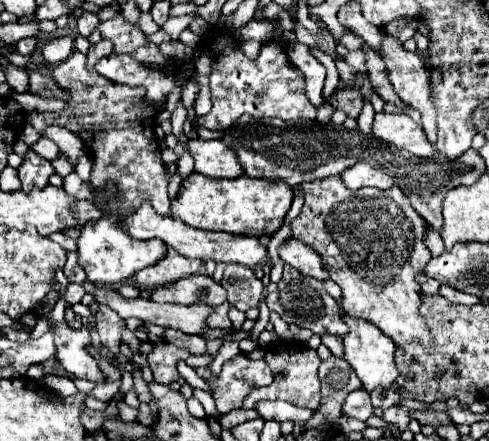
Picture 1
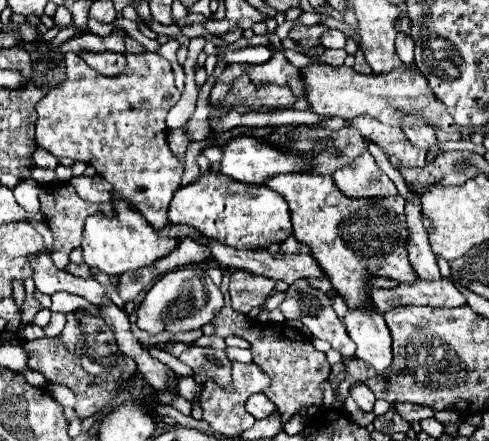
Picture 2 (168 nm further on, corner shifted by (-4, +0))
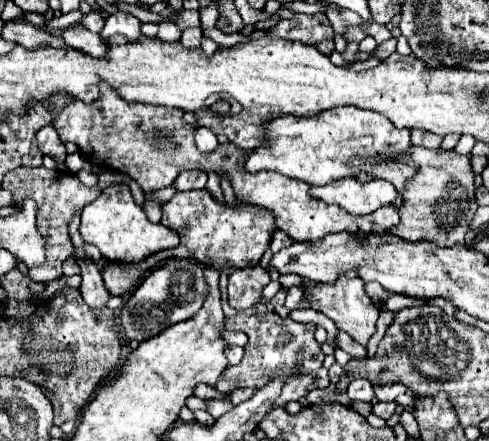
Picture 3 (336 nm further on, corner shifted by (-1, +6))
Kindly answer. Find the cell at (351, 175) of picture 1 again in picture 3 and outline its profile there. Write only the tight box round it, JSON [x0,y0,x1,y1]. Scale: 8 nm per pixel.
[309,178,397,214]

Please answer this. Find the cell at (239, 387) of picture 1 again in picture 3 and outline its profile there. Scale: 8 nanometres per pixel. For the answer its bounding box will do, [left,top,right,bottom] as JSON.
[207,400,233,420]

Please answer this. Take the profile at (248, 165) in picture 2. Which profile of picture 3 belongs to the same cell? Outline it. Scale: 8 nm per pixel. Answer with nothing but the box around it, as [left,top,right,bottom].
[245,106,416,192]

